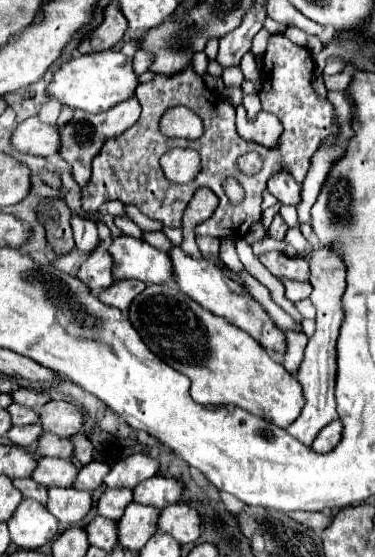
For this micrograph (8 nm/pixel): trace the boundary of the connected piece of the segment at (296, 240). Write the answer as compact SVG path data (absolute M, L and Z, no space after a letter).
M298 227L289 228L284 240L298 252L312 252L312 246L304 238Z

